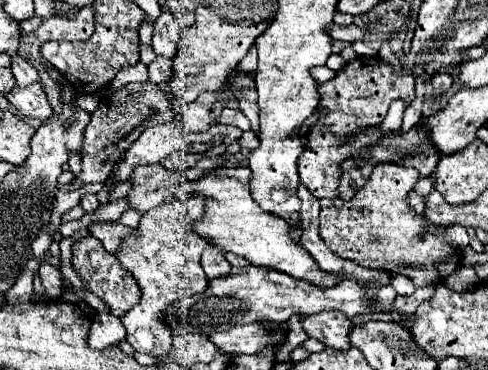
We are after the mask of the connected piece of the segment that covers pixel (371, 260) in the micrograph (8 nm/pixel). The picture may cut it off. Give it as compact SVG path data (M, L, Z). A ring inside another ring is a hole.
M377 164L373 168L373 174L365 182L365 186L343 204L335 204L331 208L321 210L319 214L319 234L325 240L325 244L341 258L349 258L357 264L371 266L371 268L383 268L391 274L403 274L413 280L415 286L427 286L443 280L447 274L451 274L461 260L461 250L449 246L447 242L441 242L437 236L429 234L421 228L423 216L415 214L407 204L407 194L413 190L413 184L419 180L419 170L405 168L397 164Z

